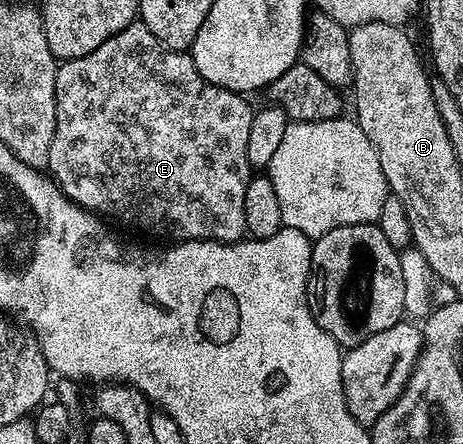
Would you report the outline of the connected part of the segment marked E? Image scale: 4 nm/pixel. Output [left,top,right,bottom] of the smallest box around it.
[47,20,253,244]

